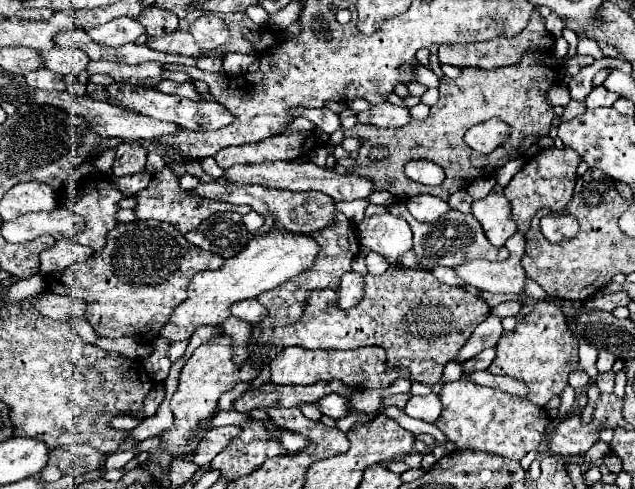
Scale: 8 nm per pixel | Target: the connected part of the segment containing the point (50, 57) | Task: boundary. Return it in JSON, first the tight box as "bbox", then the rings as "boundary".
{"bbox":[37,47,89,75],"boundary":[[[53,47],[49,51],[37,51],[41,55],[41,59],[45,59],[45,67],[61,73],[61,75],[79,75],[83,69],[87,69],[89,57],[81,51],[81,49],[59,49]]]}

